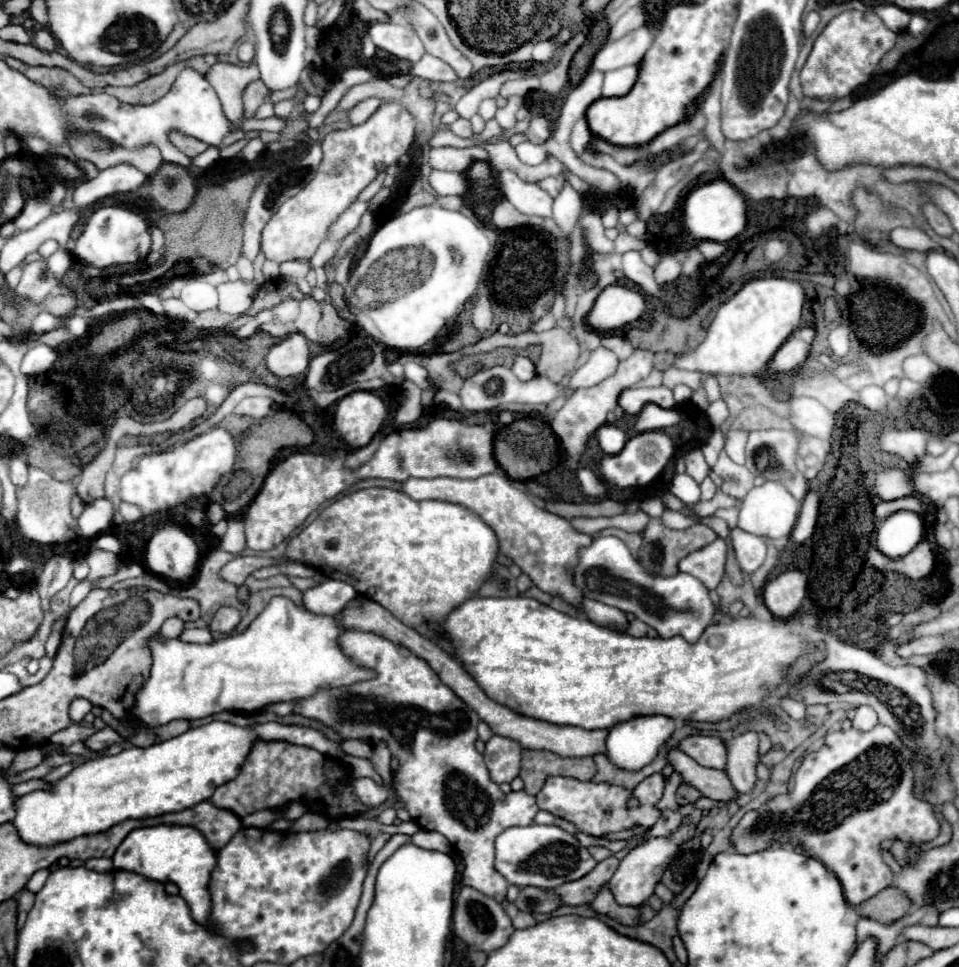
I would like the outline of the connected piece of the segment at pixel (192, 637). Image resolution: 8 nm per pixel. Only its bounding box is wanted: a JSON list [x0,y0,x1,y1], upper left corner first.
[179,628,213,644]

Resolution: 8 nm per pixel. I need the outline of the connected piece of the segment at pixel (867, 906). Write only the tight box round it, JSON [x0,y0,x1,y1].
[857,886,909,924]

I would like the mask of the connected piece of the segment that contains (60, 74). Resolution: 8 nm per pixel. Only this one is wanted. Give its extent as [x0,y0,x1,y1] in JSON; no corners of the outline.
[5,58,93,96]

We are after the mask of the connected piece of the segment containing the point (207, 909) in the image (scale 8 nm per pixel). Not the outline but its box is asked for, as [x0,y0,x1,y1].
[113,826,215,924]

